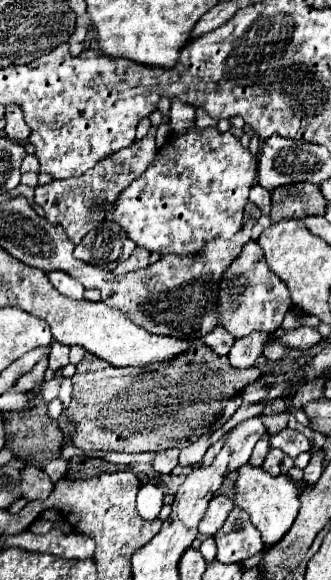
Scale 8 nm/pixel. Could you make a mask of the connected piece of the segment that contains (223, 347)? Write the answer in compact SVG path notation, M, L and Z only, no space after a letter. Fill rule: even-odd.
M218 324L212 332L208 332L208 334L202 336L202 342L208 344L208 346L210 346L214 352L218 352L220 356L224 356L224 354L228 354L230 346L234 344L234 338L232 338L232 334L230 334L224 326Z

